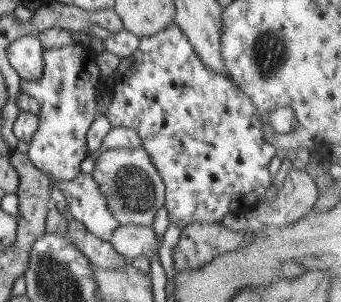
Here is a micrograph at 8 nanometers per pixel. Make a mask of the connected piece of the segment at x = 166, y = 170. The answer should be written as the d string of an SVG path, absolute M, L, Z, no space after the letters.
M175 23L167 26L163 31L151 37L141 37L137 49L127 57L120 58L120 63L112 73L113 76L113 98L108 106L106 116L109 118L113 127L130 127L137 131L142 139L142 146L149 154L153 165L157 168L163 183L165 184L166 203L165 207L168 211L170 223L176 223L179 229L185 229L187 225L193 222L209 222L221 223L221 220L227 213L235 213L252 209L258 200L264 195L272 184L271 174L269 172L270 161L277 153L276 147L266 140L264 127L269 124L271 129L279 134L293 132L298 126L298 119L294 115L294 111L289 106L274 109L268 118L268 123L262 123L262 118L257 113L255 104L251 98L229 78L229 76L221 76L208 68L196 54L195 49L189 44L187 36L183 30Z

